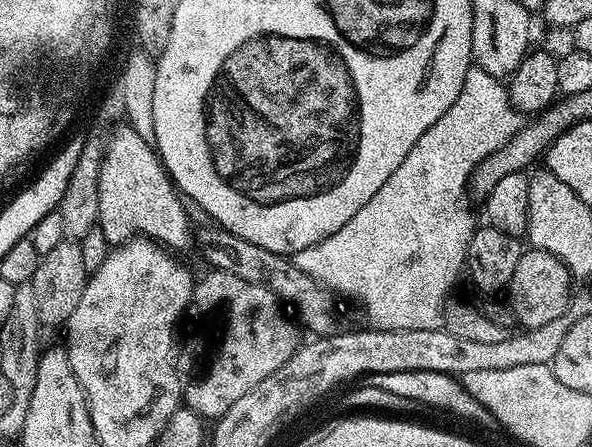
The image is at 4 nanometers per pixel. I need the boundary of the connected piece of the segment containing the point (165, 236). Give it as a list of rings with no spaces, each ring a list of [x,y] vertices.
[[[129,125],[113,128],[107,138],[98,182],[98,225],[110,245],[145,237],[174,253],[182,253],[192,243],[192,224],[180,205],[179,190],[171,181],[157,150]]]

